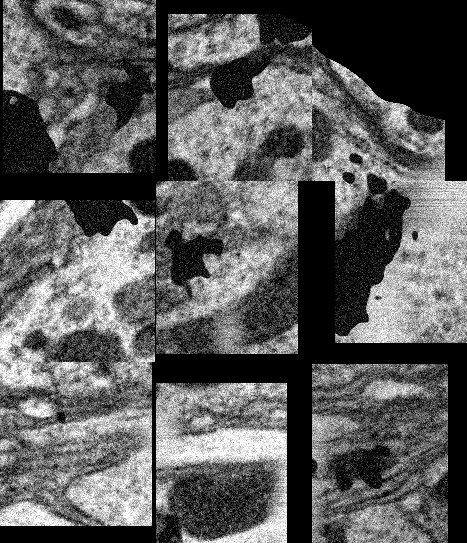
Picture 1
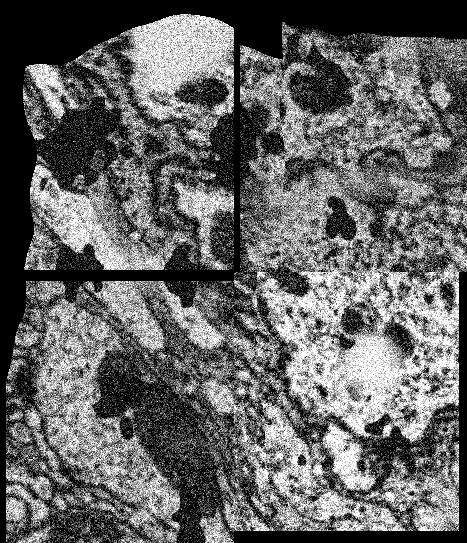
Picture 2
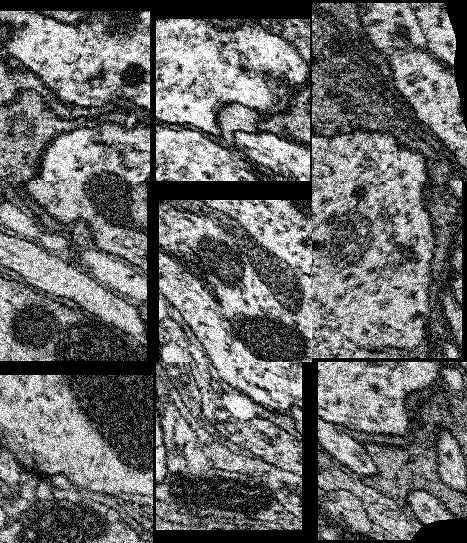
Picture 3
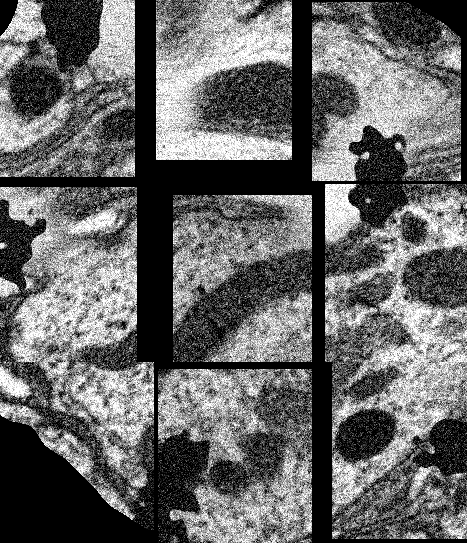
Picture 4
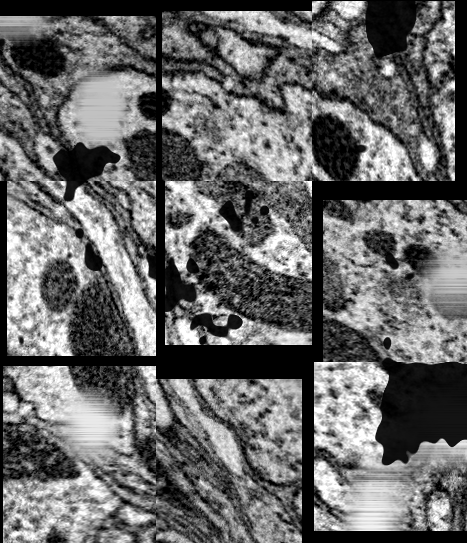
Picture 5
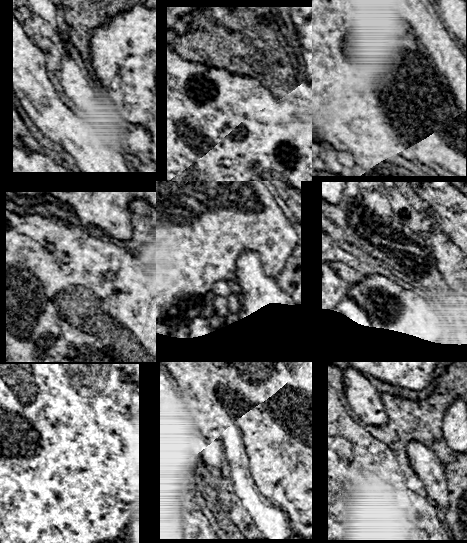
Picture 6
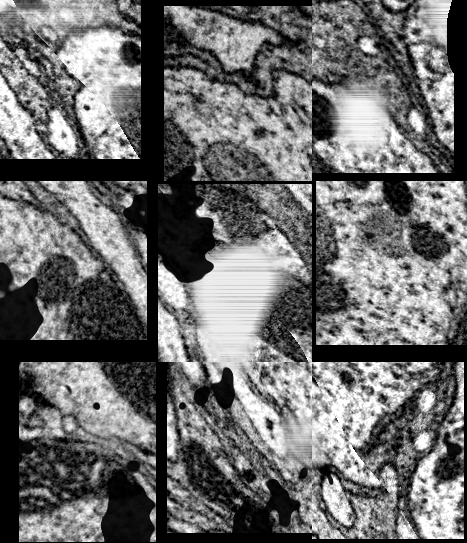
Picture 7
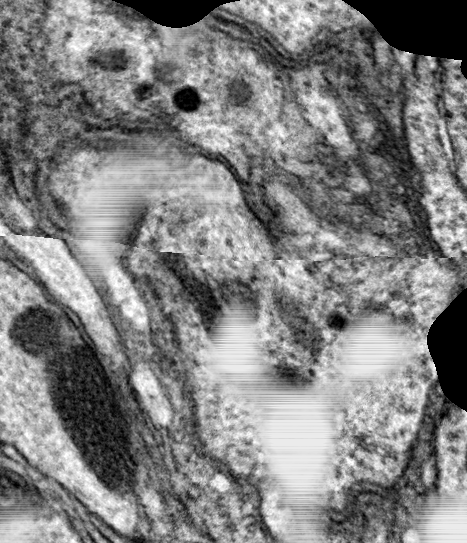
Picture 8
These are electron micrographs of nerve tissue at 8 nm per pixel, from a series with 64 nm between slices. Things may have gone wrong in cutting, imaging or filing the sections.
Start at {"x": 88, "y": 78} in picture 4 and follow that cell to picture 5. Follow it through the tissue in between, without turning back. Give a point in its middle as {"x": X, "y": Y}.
{"x": 139, "y": 518}

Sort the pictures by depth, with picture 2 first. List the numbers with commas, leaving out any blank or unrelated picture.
2, 8, 3, 6, 7, 5, 1, 4

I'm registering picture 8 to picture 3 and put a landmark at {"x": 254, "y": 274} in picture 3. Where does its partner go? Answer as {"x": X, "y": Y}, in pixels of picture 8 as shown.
{"x": 271, "y": 317}

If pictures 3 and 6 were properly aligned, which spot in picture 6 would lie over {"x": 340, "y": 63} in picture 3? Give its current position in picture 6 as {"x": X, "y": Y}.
{"x": 265, "y": 33}

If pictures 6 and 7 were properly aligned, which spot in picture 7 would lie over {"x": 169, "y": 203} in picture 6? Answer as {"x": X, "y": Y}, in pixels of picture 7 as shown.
{"x": 29, "y": 491}

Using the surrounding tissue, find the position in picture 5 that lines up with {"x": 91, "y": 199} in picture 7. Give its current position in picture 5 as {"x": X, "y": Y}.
{"x": 87, "y": 198}

